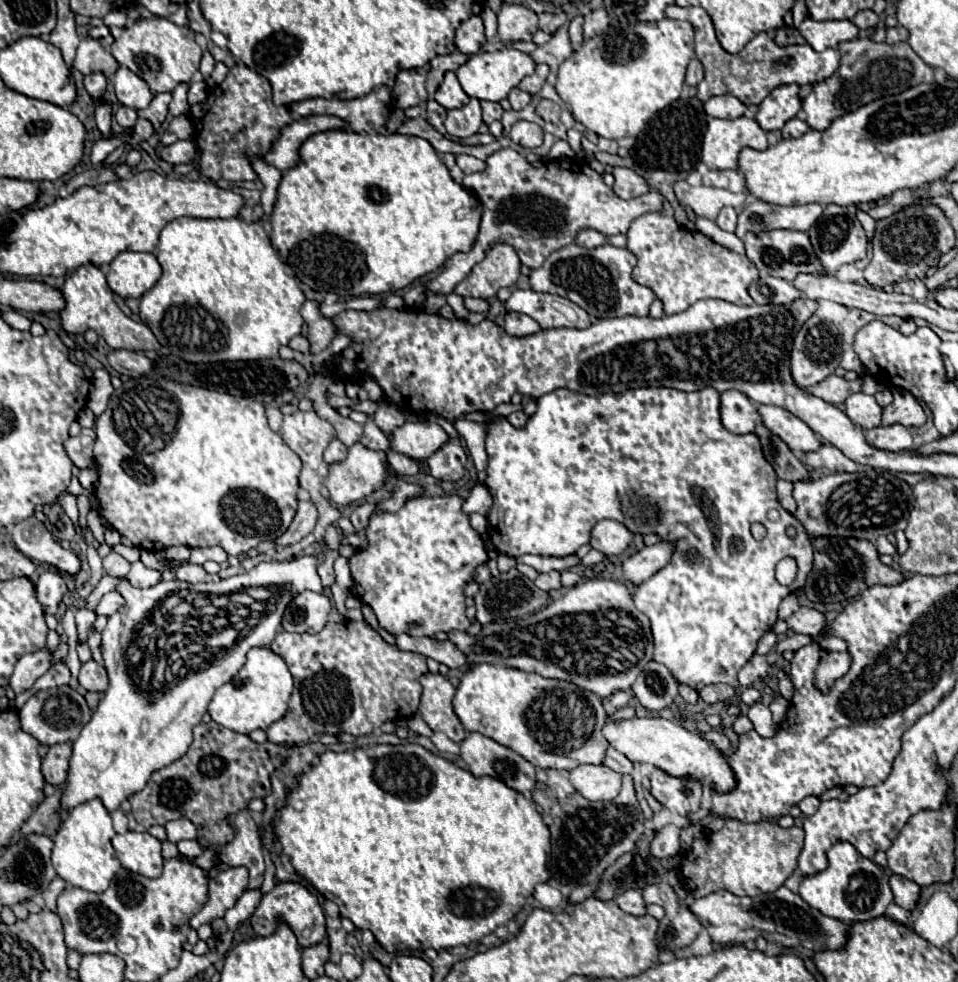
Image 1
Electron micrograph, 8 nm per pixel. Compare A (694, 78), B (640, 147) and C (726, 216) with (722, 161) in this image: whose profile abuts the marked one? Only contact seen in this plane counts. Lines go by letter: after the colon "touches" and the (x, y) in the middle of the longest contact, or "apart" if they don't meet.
A: apart
B: touches (702, 139)
C: apart

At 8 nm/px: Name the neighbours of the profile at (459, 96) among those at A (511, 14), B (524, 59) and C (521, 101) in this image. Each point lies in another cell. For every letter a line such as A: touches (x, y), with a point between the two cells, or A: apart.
A: apart
B: touches (460, 85)
C: apart

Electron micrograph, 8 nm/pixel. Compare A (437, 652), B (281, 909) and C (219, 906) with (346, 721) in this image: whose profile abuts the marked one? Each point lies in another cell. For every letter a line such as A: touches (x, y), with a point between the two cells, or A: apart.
A: touches (410, 651)
B: apart
C: apart

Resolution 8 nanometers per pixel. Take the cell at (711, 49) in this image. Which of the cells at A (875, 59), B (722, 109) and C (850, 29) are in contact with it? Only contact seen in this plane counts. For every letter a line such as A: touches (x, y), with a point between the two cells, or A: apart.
A: touches (835, 71)
B: touches (728, 95)
C: touches (822, 50)

